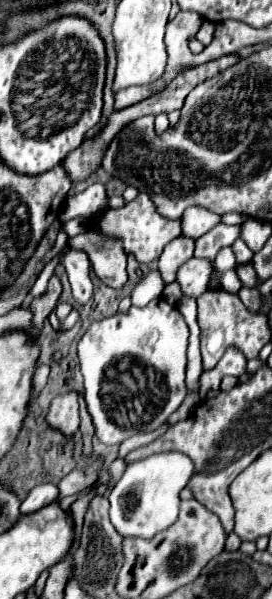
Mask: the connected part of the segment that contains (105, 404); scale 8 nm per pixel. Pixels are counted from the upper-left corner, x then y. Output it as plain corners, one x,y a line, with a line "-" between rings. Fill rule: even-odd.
155,299
147,307
131,307
129,313
125,313
125,315
123,313
115,313
113,317
107,317
103,321
93,323
85,331
85,335
79,341
77,351
79,351
79,361
81,361
81,373
85,377
85,401
87,401
89,413
93,417
95,435
99,437
99,441
103,441
105,445
119,445
121,441
125,441
125,439
129,439
129,437
133,437
137,433
149,433
149,431
161,427
163,423
167,423
167,417
173,411
177,411
177,407
183,403
185,393
187,393
187,389
185,389
185,365
187,365
187,345
189,345
187,339
189,339
189,329
187,329
185,319
181,317
179,309
175,305
169,305
165,299

